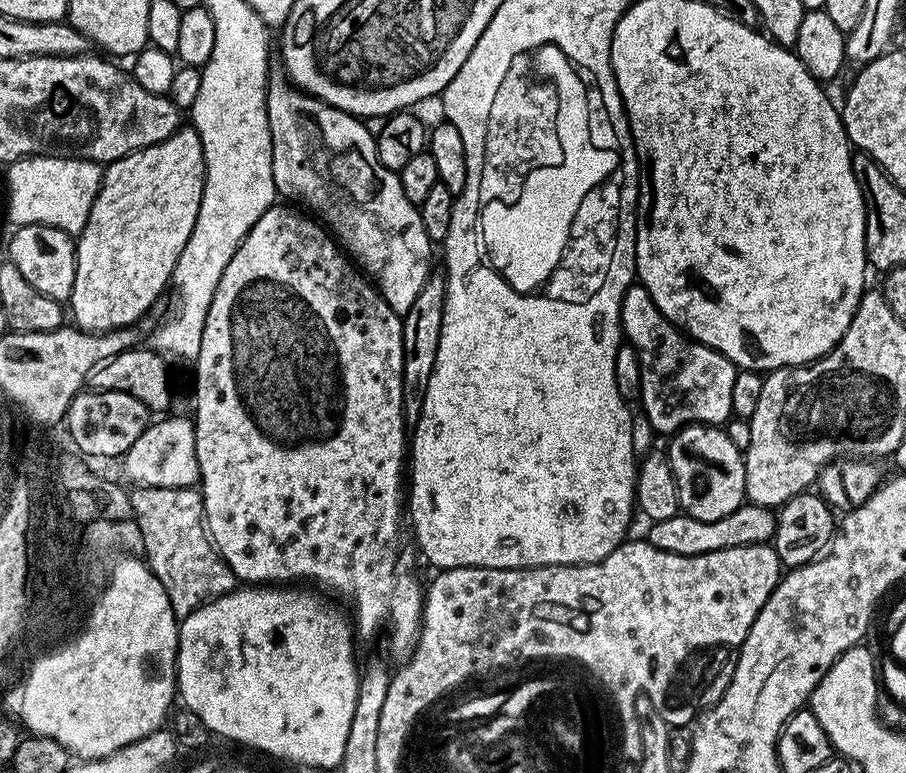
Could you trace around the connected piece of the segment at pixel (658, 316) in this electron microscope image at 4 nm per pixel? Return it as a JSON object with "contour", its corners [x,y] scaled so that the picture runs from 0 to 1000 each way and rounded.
{"contour":[[[705,365],[699,366],[687,386],[684,427],[691,444],[704,458],[704,473],[709,479],[704,523],[711,527],[708,528],[709,537],[716,543],[724,561],[745,561],[762,549],[802,550],[808,538],[806,508],[810,505],[810,489],[815,480],[812,472],[796,455],[760,437],[741,414],[735,413],[726,401],[722,386],[717,386],[715,376]]]}

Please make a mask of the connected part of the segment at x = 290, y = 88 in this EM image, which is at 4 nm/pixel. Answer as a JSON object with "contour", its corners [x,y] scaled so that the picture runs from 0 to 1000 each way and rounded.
{"contour":[[[297,87],[295,118],[294,147],[298,158],[300,219],[306,250],[310,255],[319,254],[328,259],[322,260],[328,265],[337,264],[331,266],[361,291],[365,304],[377,317],[379,325],[408,358],[419,384],[436,404],[450,404],[453,396],[457,396],[461,380],[466,380],[466,370],[470,370],[478,351],[479,316],[466,292],[462,268],[455,264],[448,251],[444,251],[440,226],[422,215],[414,175],[398,151],[387,150],[385,145],[373,142],[328,114],[318,102],[318,94],[312,87]]]}

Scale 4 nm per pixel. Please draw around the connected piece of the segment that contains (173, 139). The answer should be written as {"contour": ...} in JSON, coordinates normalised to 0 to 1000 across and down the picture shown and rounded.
{"contour":[[[211,163],[200,164],[179,185],[145,197],[114,219],[99,282],[84,310],[84,358],[77,389],[83,423],[92,429],[143,424],[171,396],[181,371],[187,371],[196,334],[214,298],[224,250],[225,194],[221,175]]]}

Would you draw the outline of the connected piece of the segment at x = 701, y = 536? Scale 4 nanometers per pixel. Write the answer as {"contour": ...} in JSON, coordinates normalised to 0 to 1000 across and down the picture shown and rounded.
{"contour":[[[822,649],[815,660],[801,665],[801,670],[792,670],[788,675],[775,675],[765,668],[752,665],[744,670],[725,673],[719,683],[720,690],[714,690],[713,697],[726,712],[735,712],[740,717],[769,719],[784,717],[788,712],[801,712],[825,704],[849,702],[857,692],[857,662],[850,657]]]}

